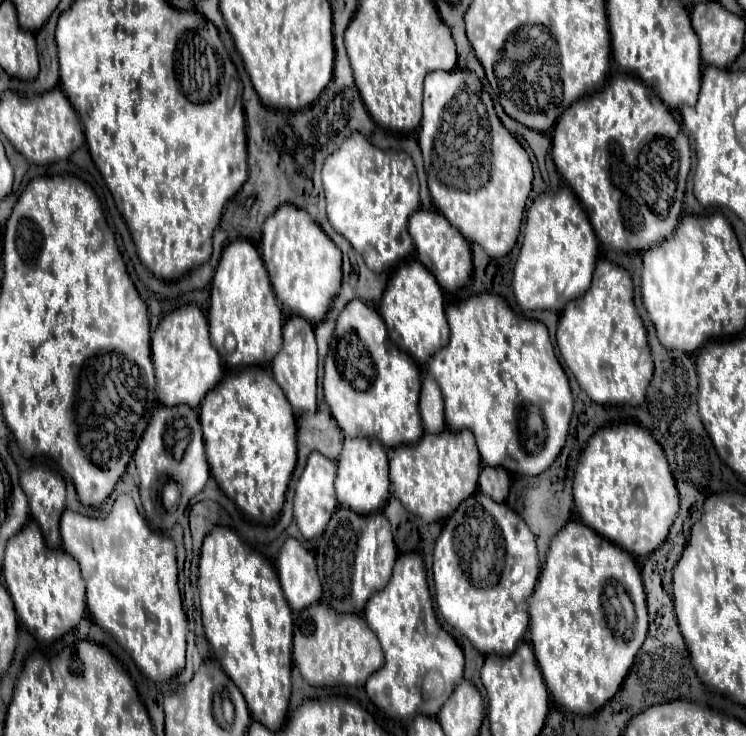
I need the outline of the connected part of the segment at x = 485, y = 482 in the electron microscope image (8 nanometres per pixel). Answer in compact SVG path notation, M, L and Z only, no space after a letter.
M488 468L480 472L480 492L492 496L496 502L504 502L510 488L510 474L506 468Z

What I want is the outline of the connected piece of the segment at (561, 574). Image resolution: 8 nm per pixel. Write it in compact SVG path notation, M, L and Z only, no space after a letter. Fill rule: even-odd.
M576 520L552 538L538 584L528 598L528 612L532 648L548 692L574 714L592 714L618 692L648 632L646 592L632 556ZM608 580L618 580L636 606L636 630L626 642L612 636L602 612L602 590Z

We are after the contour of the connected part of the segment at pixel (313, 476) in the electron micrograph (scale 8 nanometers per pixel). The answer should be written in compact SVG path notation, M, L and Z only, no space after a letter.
M312 452L312 456L308 458L308 464L298 480L296 496L294 496L294 518L296 518L298 528L304 538L322 534L332 512L338 508L334 480L336 480L336 462L328 460L326 456L320 456L320 452Z

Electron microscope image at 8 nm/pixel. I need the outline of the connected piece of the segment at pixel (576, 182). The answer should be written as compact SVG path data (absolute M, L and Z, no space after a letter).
M628 74L618 76L596 94L576 100L572 108L566 108L562 112L560 120L554 126L552 158L554 162L558 162L558 172L566 178L566 182L572 186L576 196L582 200L600 242L614 250L626 250L626 252L646 250L654 246L658 240L668 238L678 224L680 206L672 208L670 214L666 216L656 216L642 200L638 190L640 154L642 154L642 162L664 164L664 176L682 176L682 178L688 176L690 170L688 136L682 132L680 124L674 120L666 104L662 104L660 96L656 96L656 92L652 92L652 88L648 88L642 80Z

